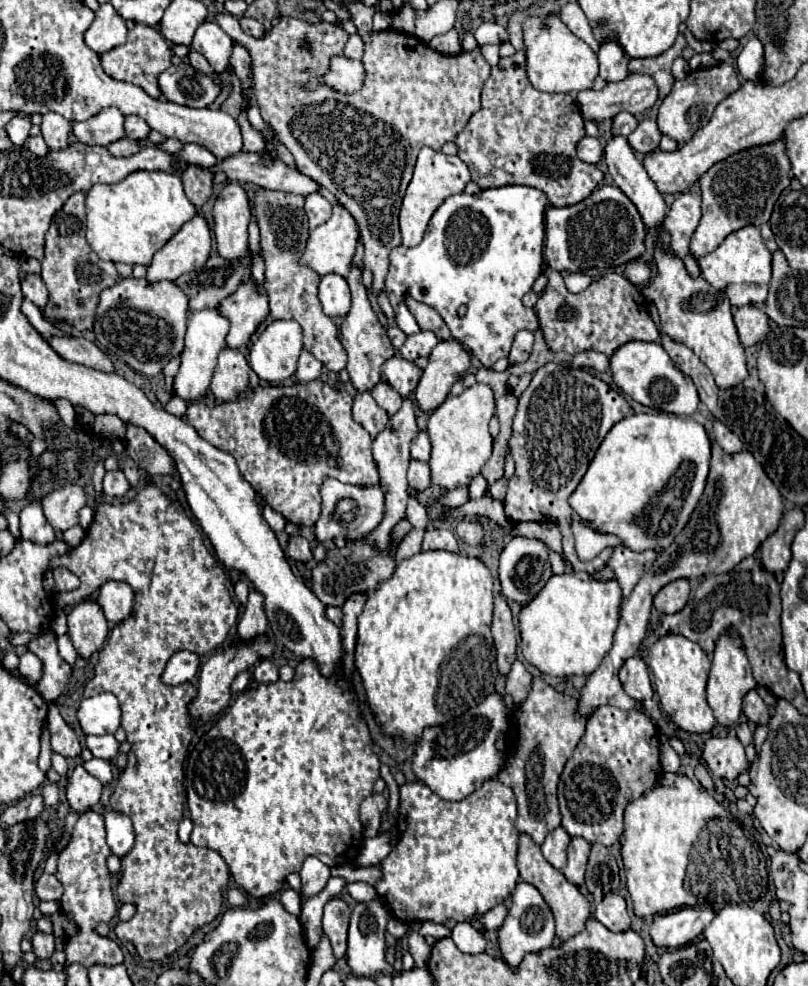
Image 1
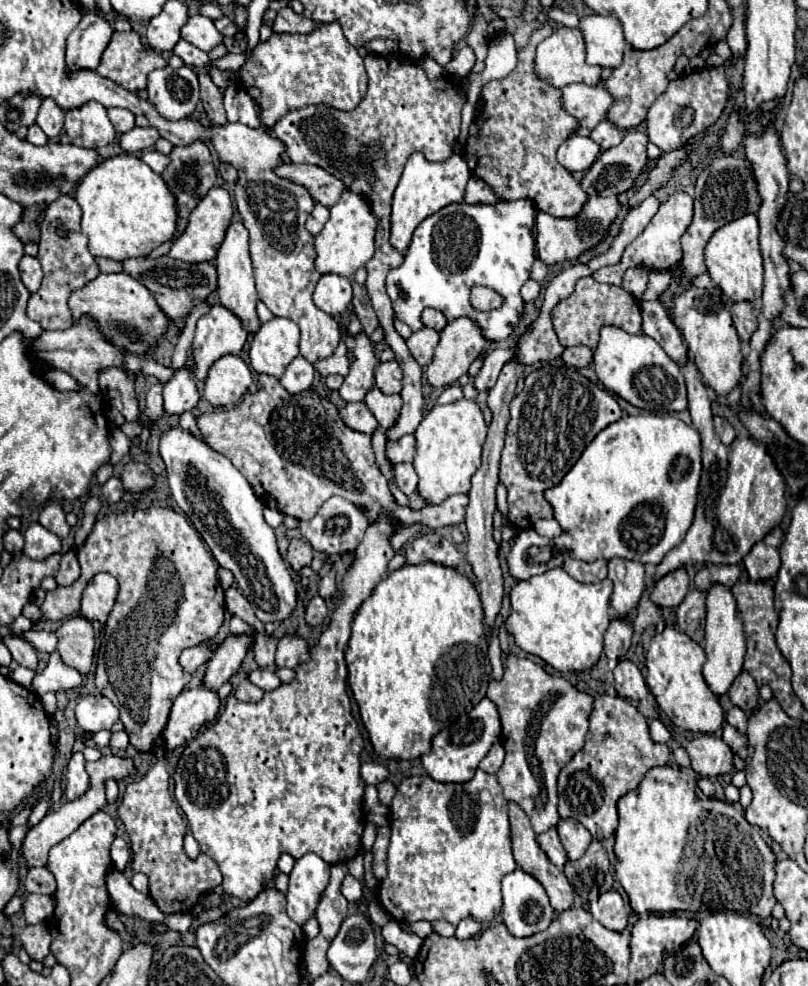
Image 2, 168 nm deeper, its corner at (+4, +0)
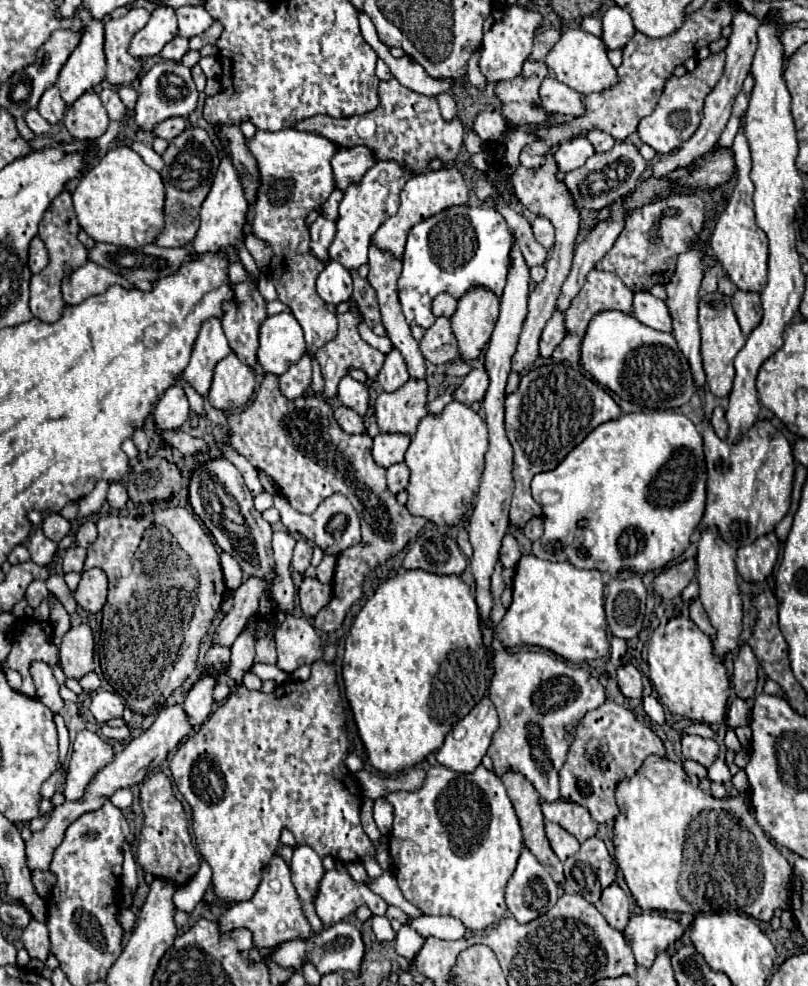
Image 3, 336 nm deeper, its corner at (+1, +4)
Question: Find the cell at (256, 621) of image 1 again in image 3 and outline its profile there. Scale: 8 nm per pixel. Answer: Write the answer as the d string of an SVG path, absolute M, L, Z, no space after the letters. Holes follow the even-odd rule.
M204 672L200 676L200 680L190 688L186 700L184 700L184 710L188 712L190 724L192 726L200 726L212 712L212 704L214 704L214 688L216 682L220 678L220 672Z

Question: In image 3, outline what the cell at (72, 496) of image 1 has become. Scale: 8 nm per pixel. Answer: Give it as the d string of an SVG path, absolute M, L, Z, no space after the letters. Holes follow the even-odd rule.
M52 512L52 514L48 514L48 516L44 518L42 530L44 530L44 534L46 534L50 540L60 542L60 540L68 534L68 530L70 530L70 522L68 522L66 518L62 518L60 514Z

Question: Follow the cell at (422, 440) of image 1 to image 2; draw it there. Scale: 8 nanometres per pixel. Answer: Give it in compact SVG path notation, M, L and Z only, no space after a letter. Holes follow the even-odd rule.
M407 434L407 436L399 438L397 442L395 440L387 440L385 454L387 454L391 464L413 462L413 456L415 456L415 436Z

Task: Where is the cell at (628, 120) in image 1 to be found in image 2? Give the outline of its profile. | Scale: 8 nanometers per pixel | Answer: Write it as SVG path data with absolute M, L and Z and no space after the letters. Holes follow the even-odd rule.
M603 120L603 122L599 122L599 124L591 130L589 138L591 138L595 144L599 144L599 148L607 150L607 148L617 146L617 144L623 140L623 132L619 132L613 124L607 124L607 120Z

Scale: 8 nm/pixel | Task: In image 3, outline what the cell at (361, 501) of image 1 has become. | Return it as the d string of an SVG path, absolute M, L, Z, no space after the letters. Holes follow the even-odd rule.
M332 494L328 496L312 514L300 514L296 512L286 498L282 496L274 496L274 508L280 512L282 516L282 524L290 530L290 532L300 532L306 540L312 540L316 546L320 546L322 550L328 550L332 554L340 554L342 550L358 544L362 540L360 536L360 520L358 520L358 512L354 510L354 506L350 504L350 500L344 494Z

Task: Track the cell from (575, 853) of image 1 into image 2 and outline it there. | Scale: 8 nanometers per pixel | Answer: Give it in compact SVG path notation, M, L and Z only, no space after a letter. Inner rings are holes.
M573 818L559 820L557 832L559 832L559 838L561 838L567 854L569 854L569 860L581 858L583 852L587 850L587 846L591 844L591 840L593 840L589 830L581 822L577 822Z

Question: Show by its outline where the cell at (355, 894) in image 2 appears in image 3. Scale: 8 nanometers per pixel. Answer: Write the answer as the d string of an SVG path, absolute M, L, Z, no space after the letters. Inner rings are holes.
M386 870L380 878L370 878L370 884L366 884L366 886L368 886L374 894L382 896L388 904L392 904L392 906L404 910L410 918L414 918L414 916L422 916L422 912L402 896L402 892L400 892L398 886L396 886L394 874L392 874L390 870Z

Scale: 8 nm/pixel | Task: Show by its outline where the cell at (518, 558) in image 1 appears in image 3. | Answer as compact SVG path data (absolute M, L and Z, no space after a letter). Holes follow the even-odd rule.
M634 412L634 414L622 414L616 420L610 420L606 424L600 424L596 430L592 430L582 444L578 444L566 458L560 462L554 470L536 474L532 480L532 496L534 500L542 506L542 520L544 520L544 534L536 542L532 542L532 554L550 560L550 562L572 562L576 568L584 570L600 570L602 574L608 576L618 576L620 568L636 568L638 574L646 574L658 568L664 568L674 556L682 554L688 544L690 544L690 534L696 530L696 526L702 520L704 514L704 502L706 502L706 462L704 462L704 452L702 452L702 436L698 434L696 426L692 424L690 418L684 414L676 412ZM580 518L588 520L586 528L578 528L576 522Z

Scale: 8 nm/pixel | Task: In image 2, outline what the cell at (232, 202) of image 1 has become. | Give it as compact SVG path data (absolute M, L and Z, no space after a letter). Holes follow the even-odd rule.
M229 226L227 228L227 236L217 252L215 258L215 266L219 272L219 302L221 306L225 306L233 316L237 316L241 320L241 324L245 326L247 334L253 336L261 322L259 316L255 312L255 306L259 302L257 290L255 290L255 278L253 278L253 264L249 258L249 232L245 226Z

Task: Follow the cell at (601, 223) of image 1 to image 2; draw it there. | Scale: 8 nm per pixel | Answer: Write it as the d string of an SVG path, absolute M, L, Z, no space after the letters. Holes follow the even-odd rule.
M591 196L587 200L587 204L583 206L581 214L577 218L571 218L571 220L559 220L559 218L553 218L545 212L537 212L535 216L535 228L537 228L537 234L535 234L535 244L537 244L537 256L547 264L557 264L557 262L565 262L565 260L573 260L577 258L579 254L583 254L587 248L593 248L595 244L599 244L609 228L609 224L613 222L613 218L619 214L621 206L617 204L617 198L615 196L607 196L607 198L601 198L601 196Z

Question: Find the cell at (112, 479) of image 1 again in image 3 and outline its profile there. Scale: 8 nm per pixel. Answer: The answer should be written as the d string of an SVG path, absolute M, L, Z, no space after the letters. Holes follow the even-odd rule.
M110 482L110 490L108 490L108 502L112 508L124 508L128 500L126 488L120 482Z

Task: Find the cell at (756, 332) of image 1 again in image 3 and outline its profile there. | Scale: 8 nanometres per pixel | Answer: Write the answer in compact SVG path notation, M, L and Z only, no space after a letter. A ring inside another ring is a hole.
M740 292L732 296L732 306L736 312L736 318L740 322L742 332L748 336L762 320L762 302L758 292Z

